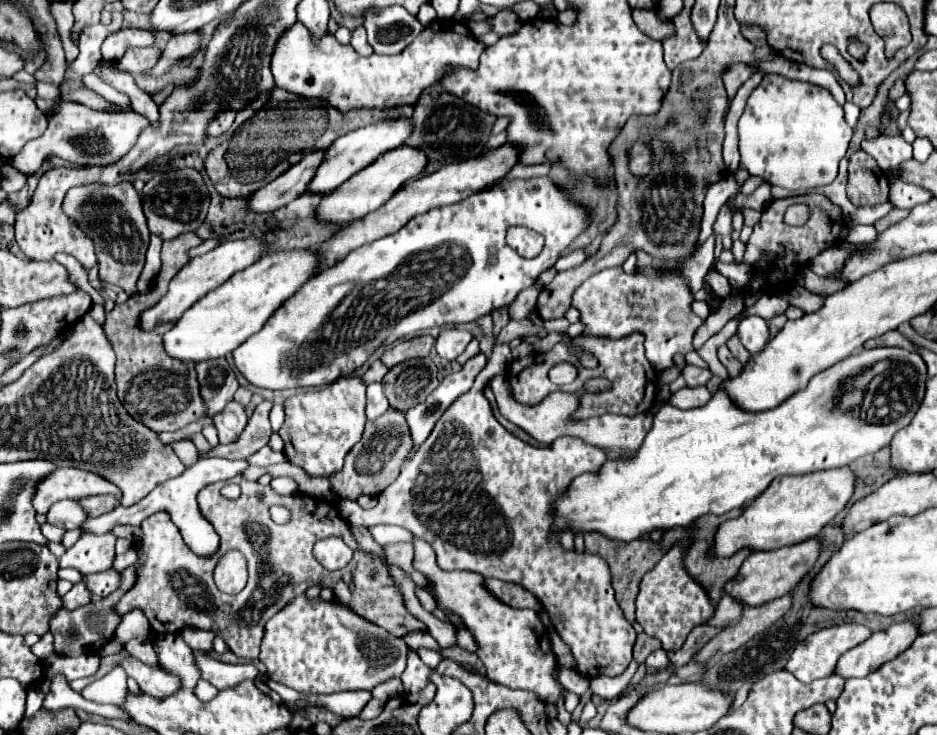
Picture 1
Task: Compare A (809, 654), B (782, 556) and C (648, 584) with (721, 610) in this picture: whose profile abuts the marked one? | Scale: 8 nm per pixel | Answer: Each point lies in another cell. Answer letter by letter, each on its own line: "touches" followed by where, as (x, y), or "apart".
A: apart
B: touches (733, 599)
C: touches (711, 615)

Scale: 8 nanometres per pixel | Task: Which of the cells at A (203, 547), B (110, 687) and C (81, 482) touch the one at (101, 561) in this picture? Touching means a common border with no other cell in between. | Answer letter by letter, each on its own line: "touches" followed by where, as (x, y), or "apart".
A: touches (96, 534)
B: apart
C: apart

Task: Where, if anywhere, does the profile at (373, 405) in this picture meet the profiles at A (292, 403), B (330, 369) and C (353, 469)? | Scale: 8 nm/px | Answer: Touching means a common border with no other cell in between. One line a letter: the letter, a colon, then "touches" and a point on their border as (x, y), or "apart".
A: touches (365, 402)
B: apart
C: touches (380, 416)

